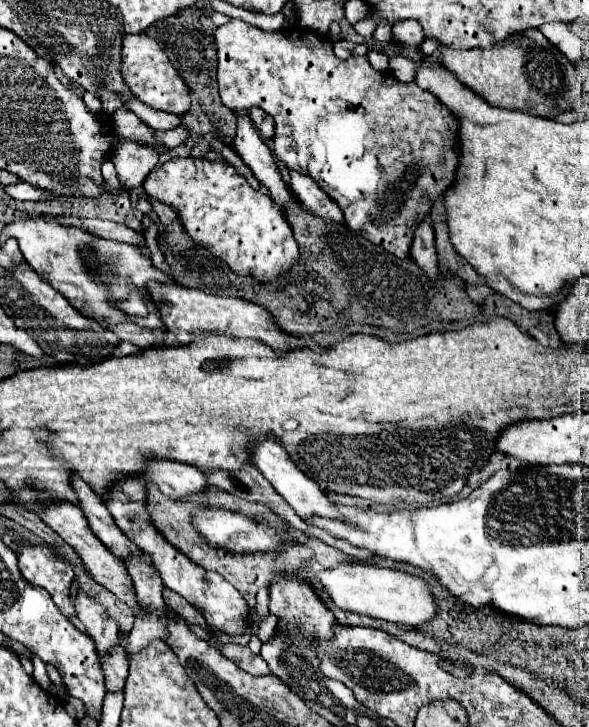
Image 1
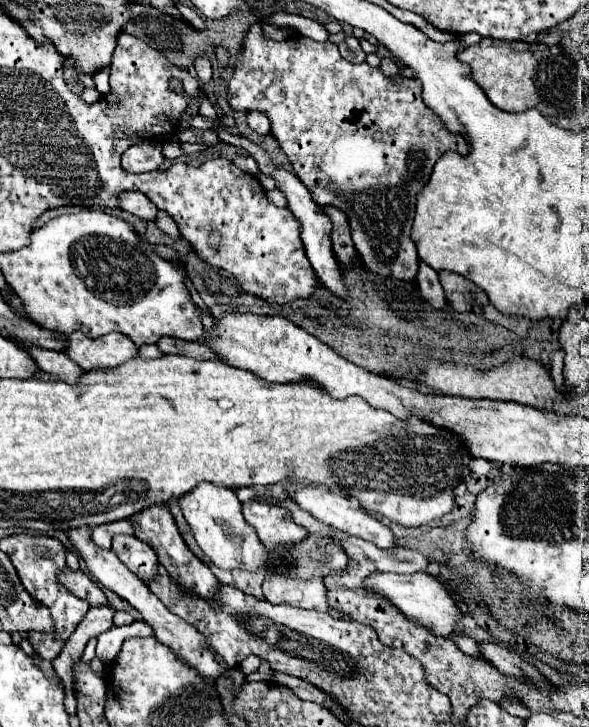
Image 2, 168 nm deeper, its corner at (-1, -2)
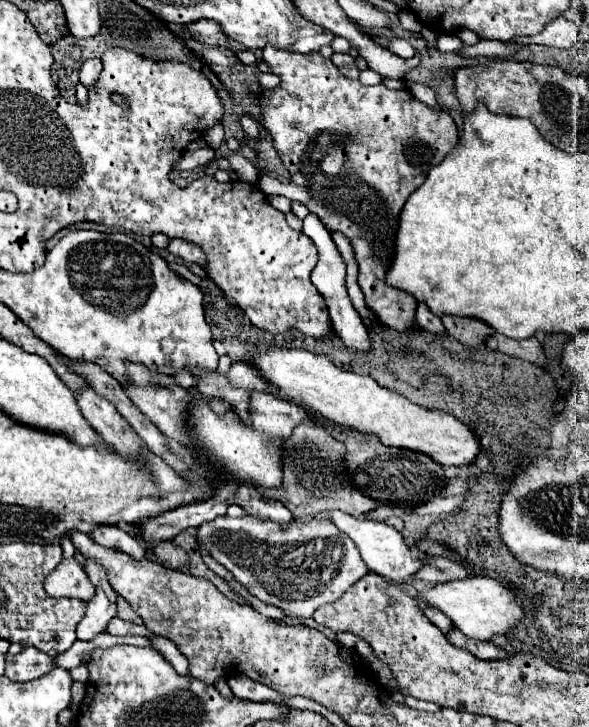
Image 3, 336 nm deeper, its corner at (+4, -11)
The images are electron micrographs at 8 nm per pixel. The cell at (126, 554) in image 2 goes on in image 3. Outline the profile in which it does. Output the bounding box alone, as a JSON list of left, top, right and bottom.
[91,526,147,560]

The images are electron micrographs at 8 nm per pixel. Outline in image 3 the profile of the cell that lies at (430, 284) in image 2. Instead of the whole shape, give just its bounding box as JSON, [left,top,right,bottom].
[415,302,445,334]

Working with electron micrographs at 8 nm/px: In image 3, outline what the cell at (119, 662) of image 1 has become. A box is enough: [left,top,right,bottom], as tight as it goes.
[107,618,149,636]

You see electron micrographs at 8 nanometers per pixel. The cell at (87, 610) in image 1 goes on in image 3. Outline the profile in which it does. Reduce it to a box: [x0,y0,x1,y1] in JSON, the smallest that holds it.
[43,558,95,602]

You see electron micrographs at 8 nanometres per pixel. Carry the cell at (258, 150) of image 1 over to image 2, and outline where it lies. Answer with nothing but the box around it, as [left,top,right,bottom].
[274,165,346,299]

